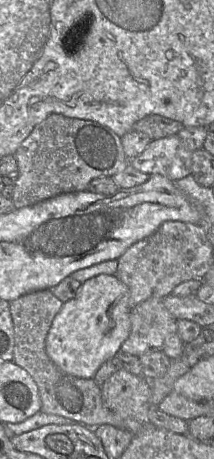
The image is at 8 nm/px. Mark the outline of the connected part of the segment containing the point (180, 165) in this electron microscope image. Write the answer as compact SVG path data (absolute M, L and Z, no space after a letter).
M177 135L152 140L146 149L129 163L136 170L150 175L161 175L177 181L191 174L192 152L188 151Z

